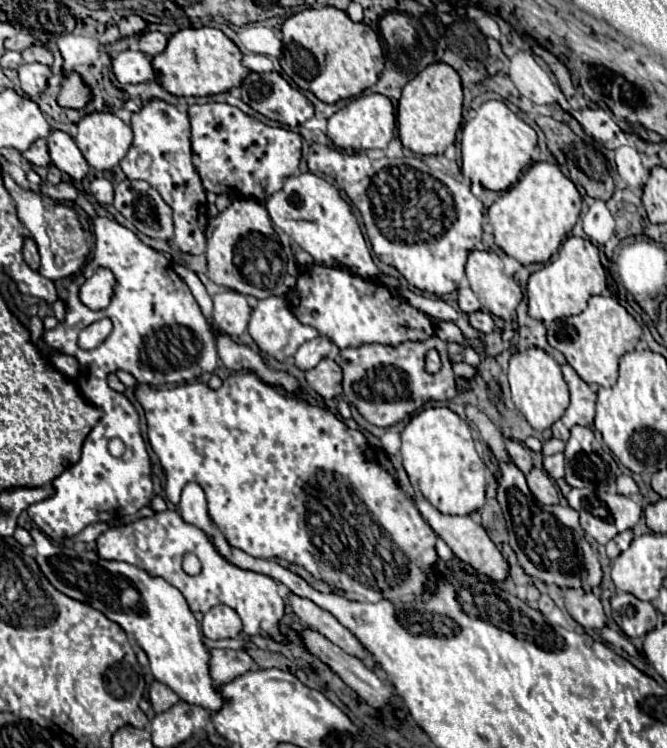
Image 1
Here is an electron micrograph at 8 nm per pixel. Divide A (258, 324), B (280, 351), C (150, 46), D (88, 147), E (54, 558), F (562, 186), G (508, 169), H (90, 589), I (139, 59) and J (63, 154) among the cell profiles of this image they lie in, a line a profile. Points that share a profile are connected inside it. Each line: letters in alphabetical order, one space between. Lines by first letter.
A B
C
D
E H
F
G
I
J

